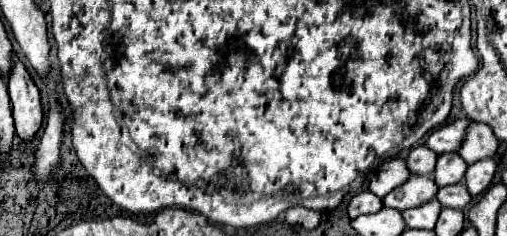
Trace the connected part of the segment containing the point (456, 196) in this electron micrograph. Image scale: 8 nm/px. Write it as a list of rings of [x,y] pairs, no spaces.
[[[459,182],[459,184],[451,184],[451,186],[443,186],[437,190],[435,198],[441,202],[441,206],[445,208],[457,208],[457,210],[463,210],[471,196],[467,194],[467,188]]]

